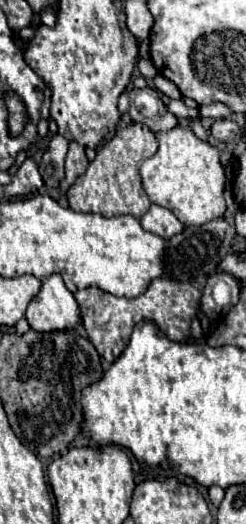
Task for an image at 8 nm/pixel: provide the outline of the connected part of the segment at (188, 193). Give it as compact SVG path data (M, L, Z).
M177 125L171 131L159 133L159 149L153 157L141 163L143 189L151 203L157 203L183 223L203 225L225 213L225 171L219 161L219 149L207 141L201 141L185 125Z

